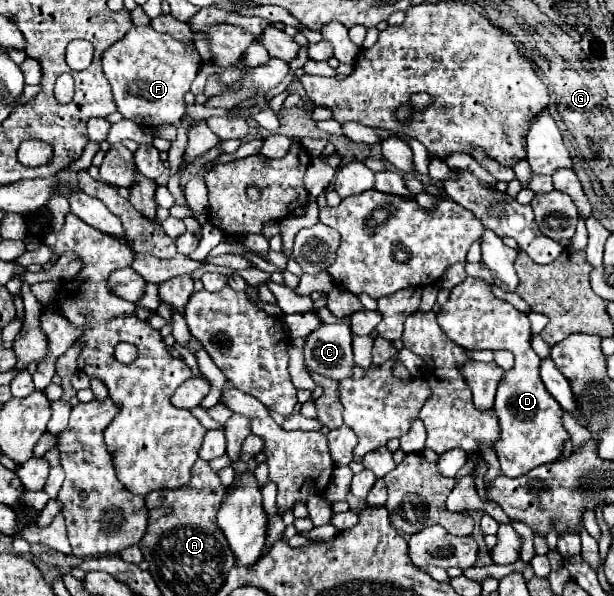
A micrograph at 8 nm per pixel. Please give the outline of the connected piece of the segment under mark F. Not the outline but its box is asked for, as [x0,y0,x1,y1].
[102,26,200,128]

